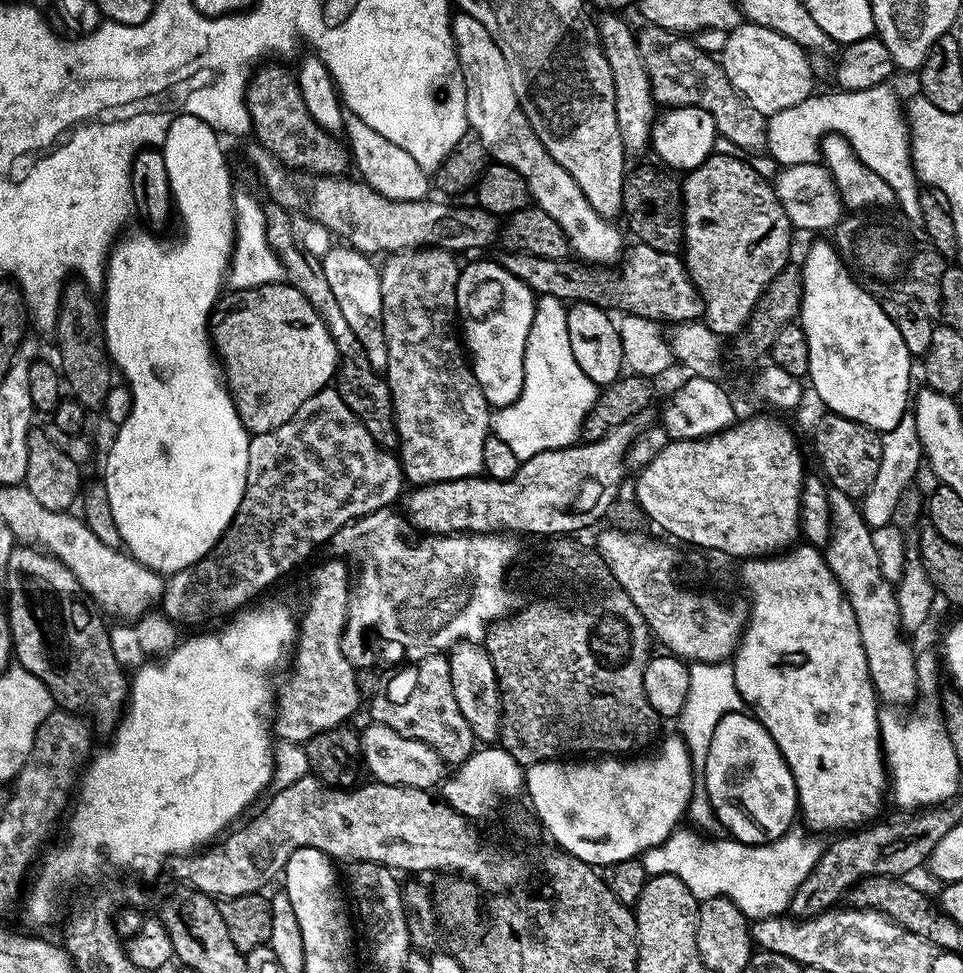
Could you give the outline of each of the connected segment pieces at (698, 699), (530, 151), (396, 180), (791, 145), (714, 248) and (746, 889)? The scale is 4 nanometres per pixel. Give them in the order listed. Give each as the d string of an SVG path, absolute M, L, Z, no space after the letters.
M714 662L693 663L688 669L690 674L690 694L686 694L686 706L682 706L678 717L678 734L684 740L692 759L693 769L703 770L706 766L706 754L710 754L710 738L714 738L714 726L731 712L743 712L746 705L738 694L734 682L734 670L731 663Z
M457 11L452 17L452 37L456 43L456 53L464 79L468 127L480 135L482 142L488 148L489 157L495 163L510 166L514 170L518 170L518 174L522 174L528 187L531 203L535 207L546 210L546 214L550 214L550 218L554 218L554 222L558 222L558 226L562 226L568 239L569 249L573 253L577 252L575 255L581 261L592 266L615 265L612 263L616 259L616 263L621 259L626 248L625 233L623 231L620 233L612 225L615 223L609 217L598 214L598 210L594 210L594 206L590 206L590 202L586 202L586 194L582 194L582 190L578 190L578 182L574 182L572 175L566 170L562 170L562 166L558 166L558 162L554 162L554 158L550 158L546 146L542 146L542 142L538 142L538 138L518 102L518 94L514 94L514 82L510 82L510 70L506 66L506 58L502 58L502 50L498 50L494 38L486 30L486 26L482 26L482 22L478 22L470 14Z
M351 114L345 115L343 135L348 136L346 147L350 153L351 163L360 171L359 179L370 185L378 194L398 202L423 200L429 195L429 173L425 172L422 166L418 166L418 162L414 162L414 158L410 158L410 154L406 154L402 146L394 146L394 142L382 138L382 134L366 126L362 118Z
M879 84L873 88L867 88L866 90L858 90L857 92L845 92L843 90L835 90L836 92L824 92L819 94L813 94L808 96L798 106L790 106L786 110L778 110L772 116L767 117L768 121L768 142L766 145L767 155L772 155L777 160L777 165L787 166L789 164L814 164L820 160L820 142L826 136L834 135L841 136L848 145L854 150L854 154L860 159L866 166L870 166L870 170L874 170L874 174L878 174L878 178L882 178L886 182L886 186L890 186L890 190L894 190L894 198L898 208L904 211L904 216L909 220L909 225L914 226L922 225L922 206L920 205L920 193L922 191L921 181L918 179L915 168L912 167L912 142L910 139L910 129L906 119L905 109L902 107L902 100L896 97L896 92L892 89L892 86L888 84Z
M713 154L687 173L682 180L682 259L704 303L703 319L708 329L721 338L735 338L748 327L754 306L768 284L789 267L794 229L782 210L776 189L768 184L739 155Z
M794 826L784 832L778 839L764 844L744 844L731 838L712 840L694 834L686 828L679 828L668 836L663 844L650 848L643 853L642 863L649 875L670 873L684 882L687 889L697 901L708 900L710 897L726 896L735 902L749 921L768 920L770 917L783 915L793 898L794 890L805 880L813 866L821 856L824 844L805 829Z

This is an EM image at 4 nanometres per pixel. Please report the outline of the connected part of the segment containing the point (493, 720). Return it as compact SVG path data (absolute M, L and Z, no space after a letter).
M459 640L447 649L446 655L450 666L450 686L454 690L454 702L458 702L462 718L466 718L466 726L470 726L473 737L481 745L488 746L499 741L504 707L500 701L500 687L494 674L494 662L490 662L487 648L475 640Z

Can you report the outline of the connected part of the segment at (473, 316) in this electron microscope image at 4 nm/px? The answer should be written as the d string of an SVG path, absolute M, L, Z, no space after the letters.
M497 261L472 262L463 265L456 287L457 315L462 325L462 336L467 348L472 372L483 388L489 407L504 408L512 405L521 396L525 382L525 344L535 312L536 295L521 279L515 278Z

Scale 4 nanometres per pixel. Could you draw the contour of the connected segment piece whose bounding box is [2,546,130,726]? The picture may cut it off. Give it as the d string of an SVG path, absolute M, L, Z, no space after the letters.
M17 546L12 549L10 562L2 573L4 588L8 591L8 629L12 631L12 647L17 665L24 667L35 678L40 679L49 688L55 703L64 710L80 710L83 704L109 726L117 723L125 707L129 677L124 677L125 665L120 663L117 649L112 643L109 625L104 625L105 617L82 590L78 578L62 561L54 558L39 546Z

